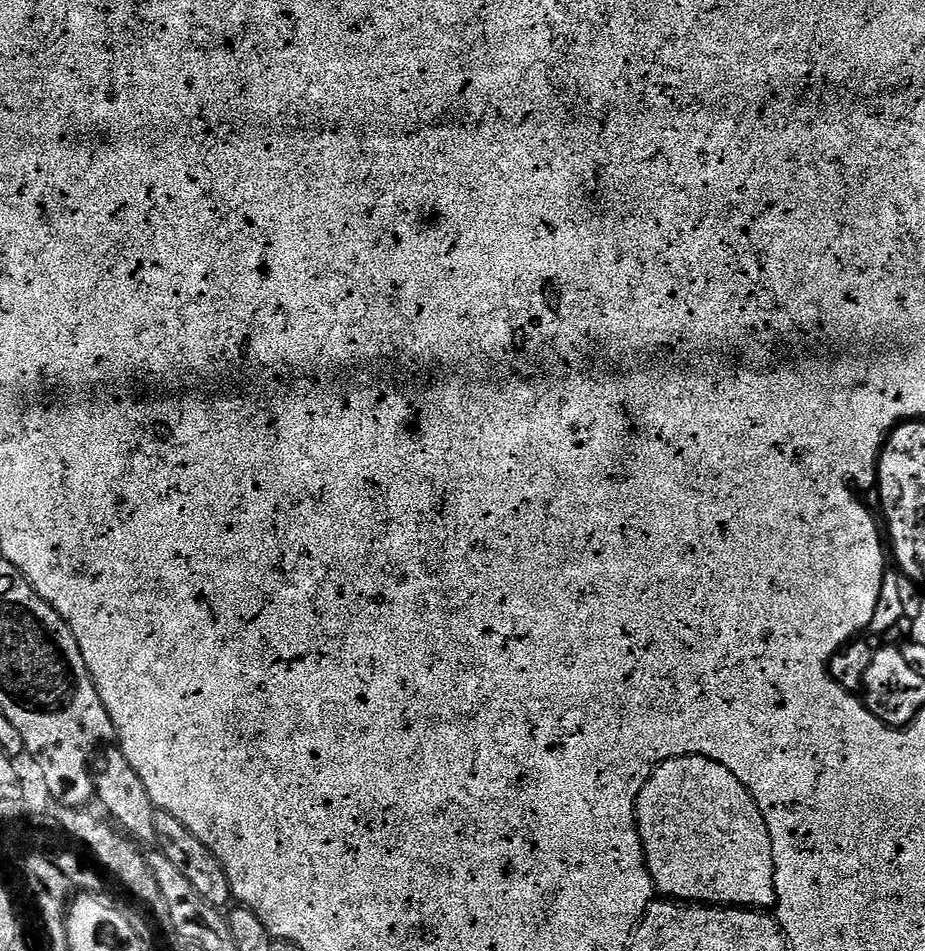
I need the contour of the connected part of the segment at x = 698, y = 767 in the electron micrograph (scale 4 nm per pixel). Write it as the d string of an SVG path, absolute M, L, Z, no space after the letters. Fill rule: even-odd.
M679 756L657 765L638 794L636 825L648 872L661 897L757 910L768 910L775 905L774 850L766 818L762 818L762 810L758 810L758 802L754 802L750 790L718 761L705 756Z

